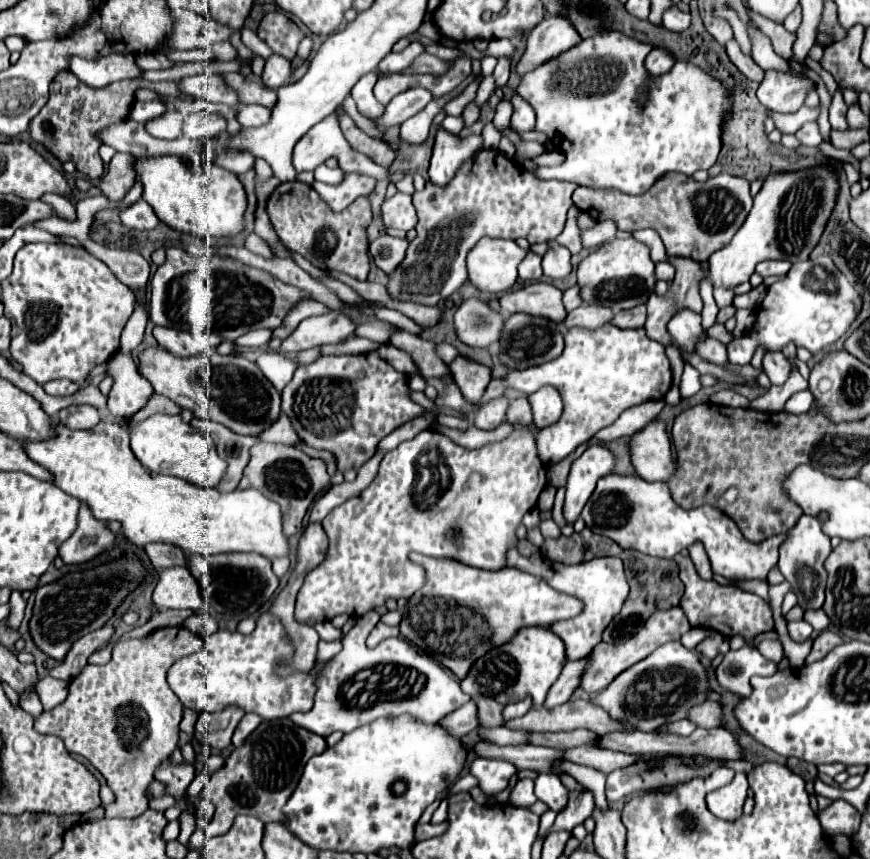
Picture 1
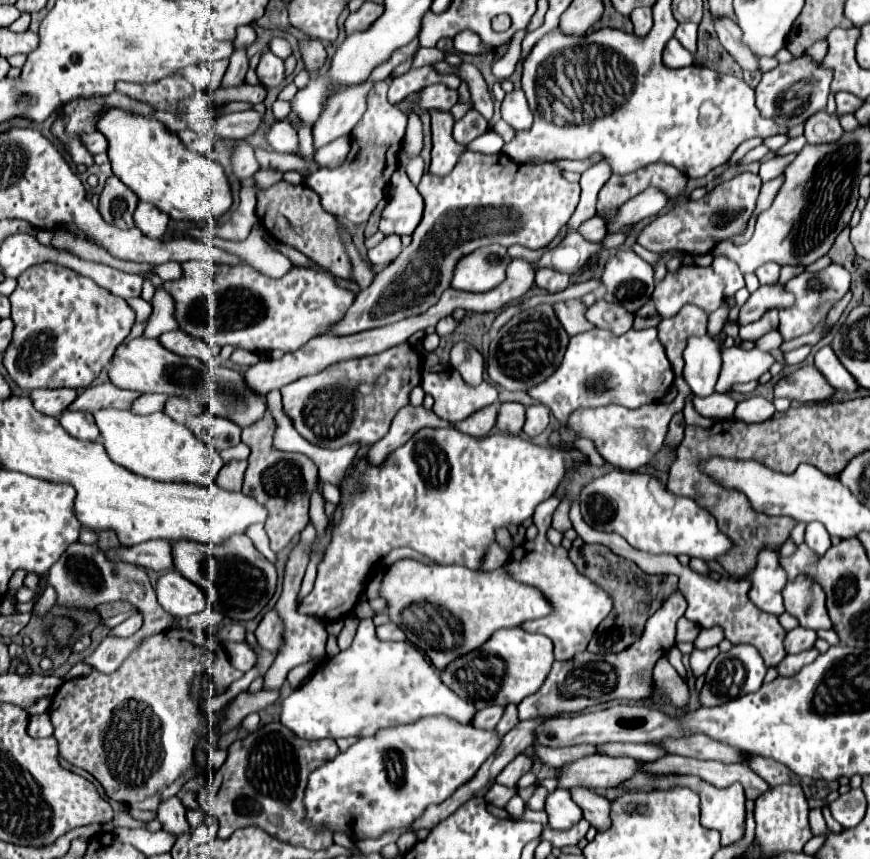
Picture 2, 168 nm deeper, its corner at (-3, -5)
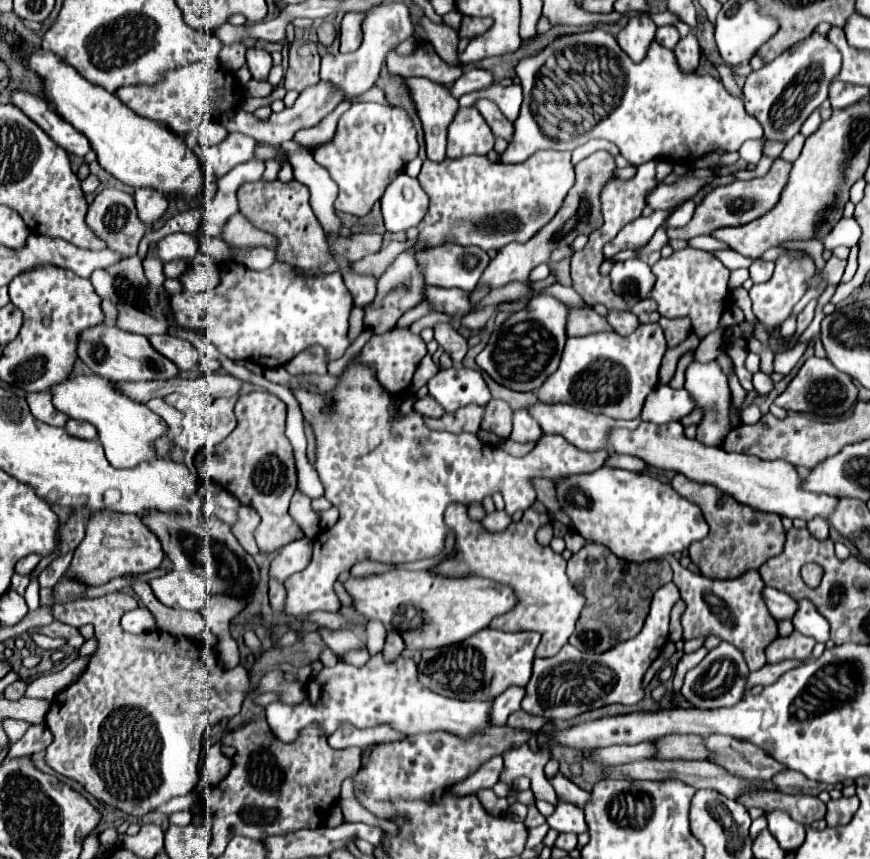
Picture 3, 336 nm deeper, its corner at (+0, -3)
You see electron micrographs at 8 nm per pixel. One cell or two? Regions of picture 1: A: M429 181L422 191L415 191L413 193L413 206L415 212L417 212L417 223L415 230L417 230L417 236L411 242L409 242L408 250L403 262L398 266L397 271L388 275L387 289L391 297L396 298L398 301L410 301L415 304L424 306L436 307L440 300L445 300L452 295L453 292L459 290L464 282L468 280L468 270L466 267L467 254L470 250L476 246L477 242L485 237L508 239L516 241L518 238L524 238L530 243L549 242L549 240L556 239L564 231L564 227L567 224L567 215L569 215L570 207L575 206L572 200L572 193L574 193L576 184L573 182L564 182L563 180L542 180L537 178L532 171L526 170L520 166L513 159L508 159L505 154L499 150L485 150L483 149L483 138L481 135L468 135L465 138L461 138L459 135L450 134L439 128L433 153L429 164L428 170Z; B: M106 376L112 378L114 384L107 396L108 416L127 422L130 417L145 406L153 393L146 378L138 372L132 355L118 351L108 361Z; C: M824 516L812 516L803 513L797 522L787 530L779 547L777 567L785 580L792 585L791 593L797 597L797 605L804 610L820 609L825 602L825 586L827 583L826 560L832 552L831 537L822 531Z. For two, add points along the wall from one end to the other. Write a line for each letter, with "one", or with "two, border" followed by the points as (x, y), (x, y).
A: two, border (482, 149), (476, 151), (444, 186), (428, 182)
B: one
C: one

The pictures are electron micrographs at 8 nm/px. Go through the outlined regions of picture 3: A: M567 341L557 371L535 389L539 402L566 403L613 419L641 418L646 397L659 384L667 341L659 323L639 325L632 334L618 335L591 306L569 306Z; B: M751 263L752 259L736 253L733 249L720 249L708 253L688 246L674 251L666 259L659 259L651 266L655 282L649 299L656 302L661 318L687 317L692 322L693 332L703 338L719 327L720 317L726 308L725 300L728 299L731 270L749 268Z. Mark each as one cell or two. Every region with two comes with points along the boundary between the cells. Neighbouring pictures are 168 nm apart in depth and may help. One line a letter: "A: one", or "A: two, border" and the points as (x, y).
A: two, border (612, 330), (589, 334), (567, 337)
B: two, border (710, 254), (713, 254), (730, 270)

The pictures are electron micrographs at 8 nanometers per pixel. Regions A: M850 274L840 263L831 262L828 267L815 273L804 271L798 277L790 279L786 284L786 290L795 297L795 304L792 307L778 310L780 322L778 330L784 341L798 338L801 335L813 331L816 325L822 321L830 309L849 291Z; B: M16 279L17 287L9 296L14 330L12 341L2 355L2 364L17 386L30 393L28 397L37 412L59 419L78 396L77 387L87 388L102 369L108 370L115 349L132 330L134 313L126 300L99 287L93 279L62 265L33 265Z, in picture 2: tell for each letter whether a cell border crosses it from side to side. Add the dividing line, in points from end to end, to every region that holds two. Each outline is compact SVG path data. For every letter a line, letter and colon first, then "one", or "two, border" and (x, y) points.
A: one
B: two, border (75, 389), (69, 387), (37, 388), (29, 392)

